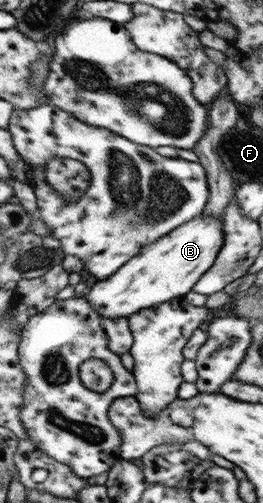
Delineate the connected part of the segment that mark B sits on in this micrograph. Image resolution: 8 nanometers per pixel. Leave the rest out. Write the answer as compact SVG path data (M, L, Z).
M200 214L192 220L173 228L168 234L144 247L136 256L132 257L106 280L98 280L96 284L86 290L85 296L90 304L99 312L102 320L128 318L145 308L152 308L168 302L173 298L184 296L200 280L200 277L215 263L216 257L224 244L223 219Z

